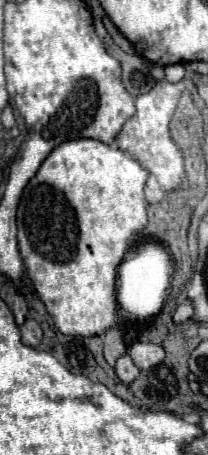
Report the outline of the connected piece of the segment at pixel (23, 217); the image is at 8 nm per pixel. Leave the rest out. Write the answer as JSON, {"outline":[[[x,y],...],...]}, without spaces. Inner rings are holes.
{"outline":[[[78,138],[78,140],[70,140],[64,142],[60,146],[56,146],[50,156],[42,162],[38,174],[28,182],[20,206],[18,206],[18,250],[26,268],[26,274],[32,280],[34,290],[38,292],[40,300],[44,302],[48,314],[54,320],[54,326],[62,332],[62,334],[70,334],[70,336],[100,336],[104,334],[110,326],[116,324],[118,318],[118,304],[116,304],[116,270],[118,264],[122,262],[124,254],[128,248],[132,248],[136,242],[140,242],[142,232],[146,228],[146,198],[144,198],[144,184],[148,180],[148,170],[142,168],[132,156],[128,156],[126,152],[112,148],[100,140],[92,140],[92,138]]]}

